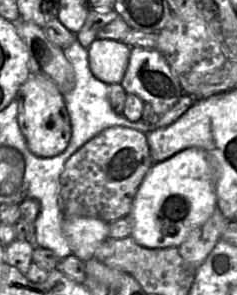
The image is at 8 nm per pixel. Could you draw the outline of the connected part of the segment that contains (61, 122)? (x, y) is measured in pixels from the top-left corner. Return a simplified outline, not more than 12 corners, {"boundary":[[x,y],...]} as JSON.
{"boundary":[[45,74],[20,87],[19,127],[39,157],[71,139],[64,95]]}

